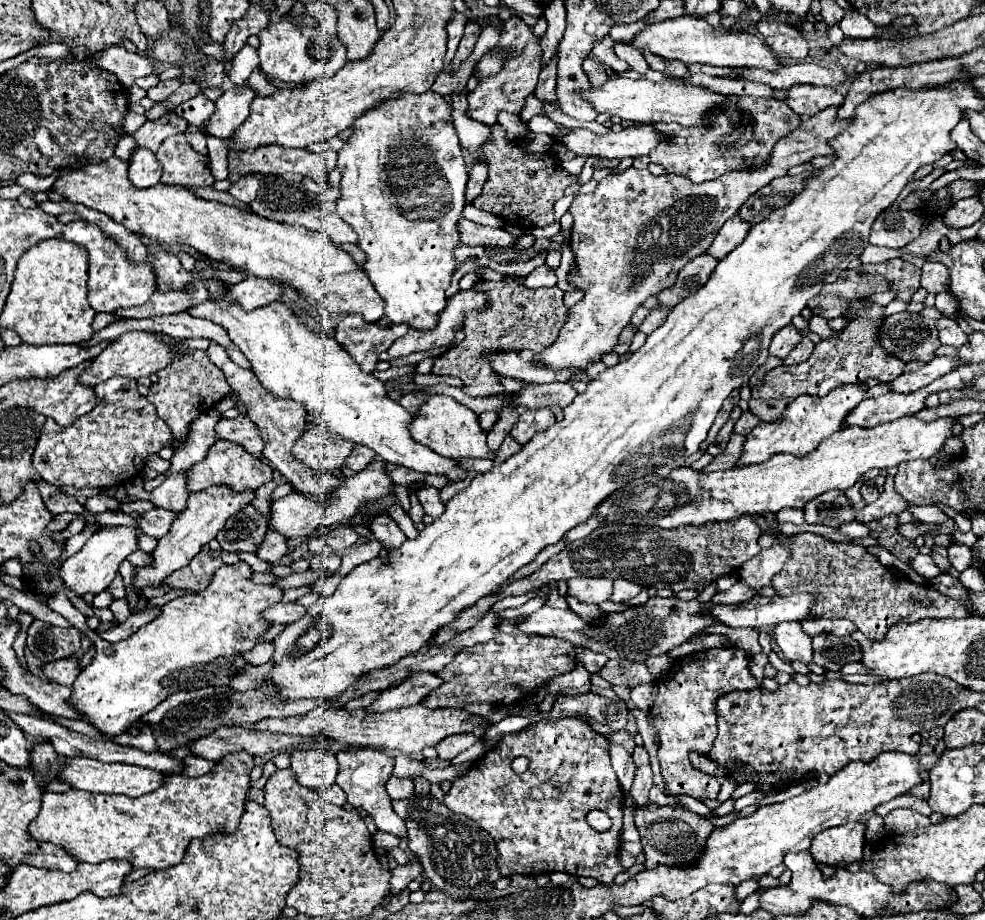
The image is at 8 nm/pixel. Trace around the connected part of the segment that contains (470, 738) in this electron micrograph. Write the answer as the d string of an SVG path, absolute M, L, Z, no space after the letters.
M464 732L464 734L446 736L442 742L438 742L438 744L436 744L438 758L442 758L442 760L454 758L454 756L458 756L460 752L468 750L474 742L476 742L476 736L474 736L472 732Z

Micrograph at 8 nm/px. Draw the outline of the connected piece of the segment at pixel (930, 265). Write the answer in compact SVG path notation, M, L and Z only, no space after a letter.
M926 262L922 266L922 278L920 286L926 288L928 292L944 292L950 282L950 272L946 272L946 266L940 262Z

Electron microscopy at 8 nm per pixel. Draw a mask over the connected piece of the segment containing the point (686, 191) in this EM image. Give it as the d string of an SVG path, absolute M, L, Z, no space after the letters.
M830 106L810 120L802 122L798 132L794 136L786 136L780 140L778 146L774 146L774 152L770 156L770 164L758 166L754 172L748 170L736 170L730 172L718 180L708 180L708 182L692 182L686 180L686 176L674 176L674 174L664 174L664 176L654 176L646 168L636 170L628 168L622 174L612 174L598 182L596 190L590 194L580 194L574 198L572 206L568 208L570 214L574 216L574 226L570 234L570 248L576 256L576 274L568 278L570 284L578 286L584 290L584 298L572 306L570 320L562 326L562 332L554 344L544 348L538 354L536 364L552 370L552 372L564 372L564 370L576 370L584 372L588 366L596 364L602 360L604 354L612 352L612 348L618 344L618 336L622 328L630 322L634 310L654 294L660 294L662 290L670 288L678 276L678 272L690 262L692 258L704 254L710 244L714 242L720 226L736 214L736 210L748 200L750 194L758 192L758 188L766 186L774 178L786 176L788 168L810 162L816 156L828 156L832 154L832 146L828 140L838 136L842 130L848 128L850 120L838 120L838 106Z

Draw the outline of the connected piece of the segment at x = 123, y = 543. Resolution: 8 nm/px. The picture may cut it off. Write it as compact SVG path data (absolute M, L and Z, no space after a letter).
M110 526L110 528L102 528L100 532L94 532L94 536L86 542L86 546L62 564L62 578L78 594L86 594L86 592L98 594L98 592L106 590L112 584L112 580L116 578L118 566L132 552L138 550L140 534L142 534L142 530L138 526L130 526L130 528L128 526Z

